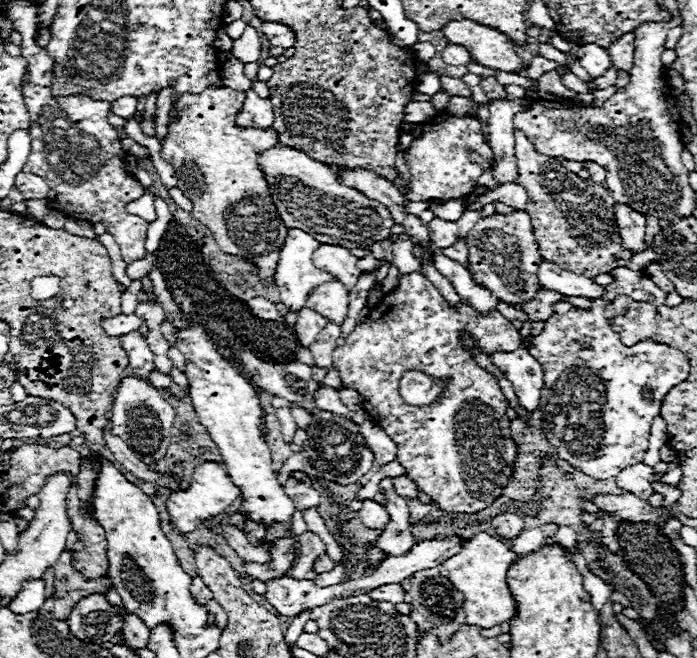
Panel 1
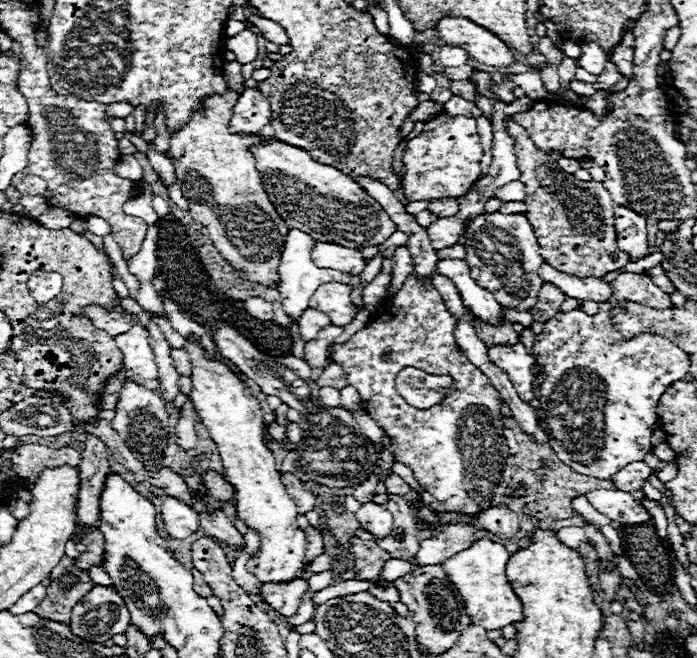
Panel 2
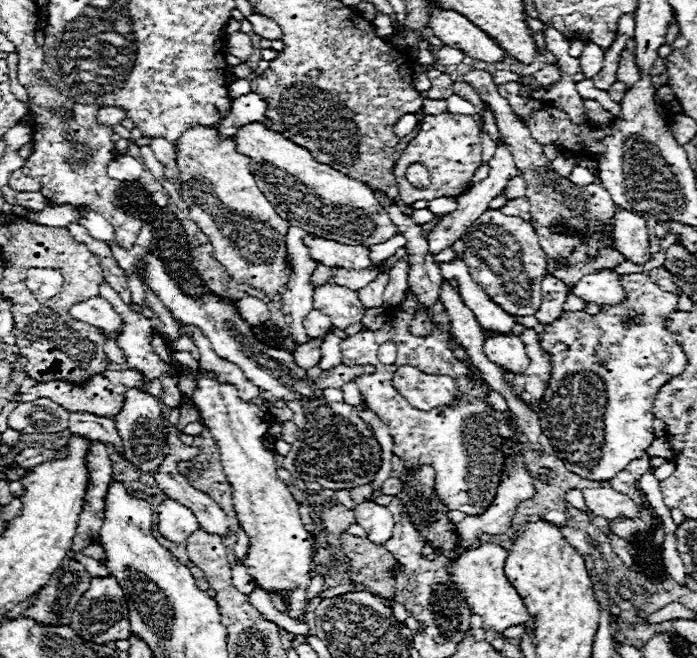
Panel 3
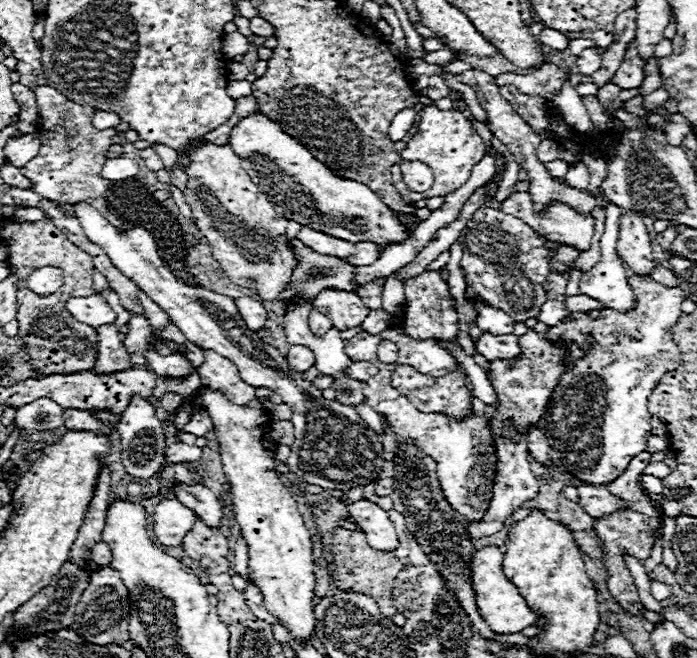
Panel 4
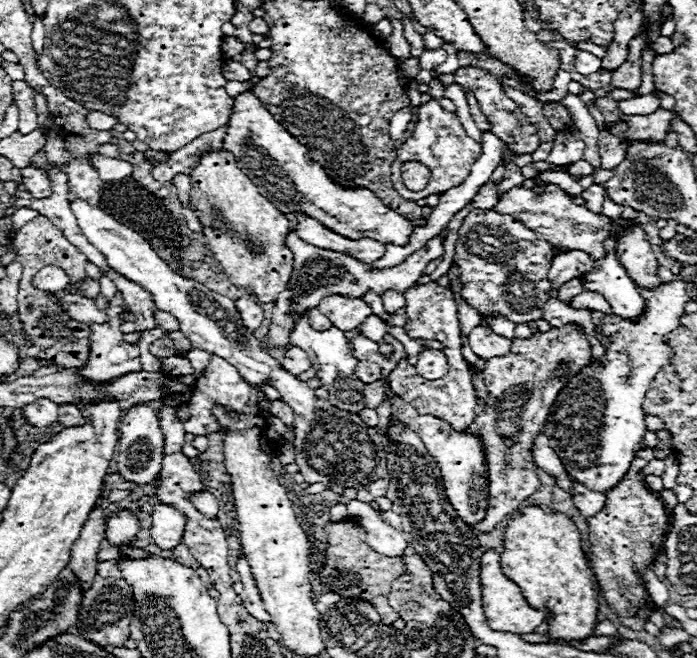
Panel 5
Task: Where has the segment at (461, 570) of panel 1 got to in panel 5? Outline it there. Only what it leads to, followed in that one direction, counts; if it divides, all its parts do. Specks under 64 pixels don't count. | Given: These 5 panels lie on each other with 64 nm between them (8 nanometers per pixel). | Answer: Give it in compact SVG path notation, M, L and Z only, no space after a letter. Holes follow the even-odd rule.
M494 550L484 552L480 560L480 576L482 576L482 606L486 612L486 622L488 626L500 630L500 632L514 632L514 634L532 634L536 628L548 618L548 612L532 608L526 598L522 596L522 590L502 574L500 570L500 554Z

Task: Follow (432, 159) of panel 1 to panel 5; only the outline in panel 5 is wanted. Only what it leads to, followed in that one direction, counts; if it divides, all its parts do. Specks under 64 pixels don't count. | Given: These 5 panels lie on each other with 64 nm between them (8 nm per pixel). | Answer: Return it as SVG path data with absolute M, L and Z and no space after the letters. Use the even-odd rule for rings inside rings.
M430 100L422 106L418 106L418 114L416 114L416 126L414 126L414 132L410 134L410 138L396 150L396 160L392 164L392 182L394 182L394 188L400 192L400 196L408 198L408 200L420 200L420 198L426 198L430 194L442 194L450 188L456 188L460 186L468 174L470 174L470 166L480 158L482 154L482 146L478 142L474 142L462 128L460 120L456 114L450 114L446 112L438 100ZM404 162L420 162L424 164L428 170L430 170L430 182L426 184L424 190L420 192L414 192L414 190L408 190L404 184L402 184L402 178L400 178L400 166Z

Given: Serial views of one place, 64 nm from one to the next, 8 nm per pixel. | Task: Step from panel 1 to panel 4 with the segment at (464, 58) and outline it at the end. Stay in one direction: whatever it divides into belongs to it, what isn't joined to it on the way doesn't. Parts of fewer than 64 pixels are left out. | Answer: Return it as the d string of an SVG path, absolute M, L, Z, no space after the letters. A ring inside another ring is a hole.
M448 48L436 50L436 52L426 52L426 54L422 56L422 60L428 62L428 64L438 64L438 66L442 66L442 64L446 64L446 62L452 60L452 52L450 52Z

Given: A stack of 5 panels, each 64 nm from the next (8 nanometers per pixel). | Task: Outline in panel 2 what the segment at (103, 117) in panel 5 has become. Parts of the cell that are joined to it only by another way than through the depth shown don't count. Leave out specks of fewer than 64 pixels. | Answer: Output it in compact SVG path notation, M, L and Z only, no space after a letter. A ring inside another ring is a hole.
M114 102L106 108L106 118L126 118L132 114L132 106L128 102Z

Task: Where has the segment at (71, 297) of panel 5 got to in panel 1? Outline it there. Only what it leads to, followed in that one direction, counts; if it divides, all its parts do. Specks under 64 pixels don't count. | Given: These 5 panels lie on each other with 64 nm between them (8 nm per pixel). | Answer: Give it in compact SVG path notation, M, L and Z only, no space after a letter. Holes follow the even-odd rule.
M120 314L120 316L114 316L114 318L104 318L102 320L102 328L110 334L110 336L124 336L136 328L140 328L142 320L136 316L136 314Z

